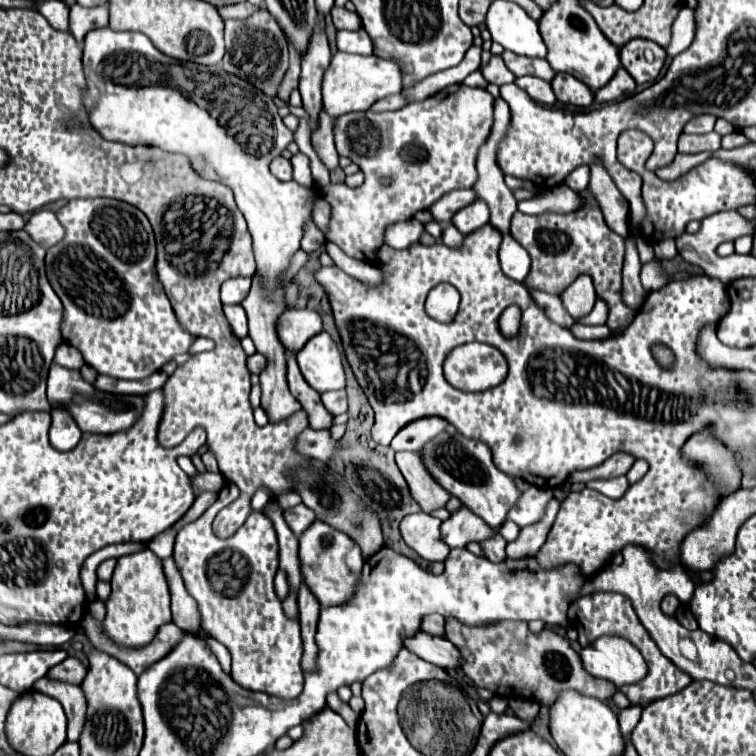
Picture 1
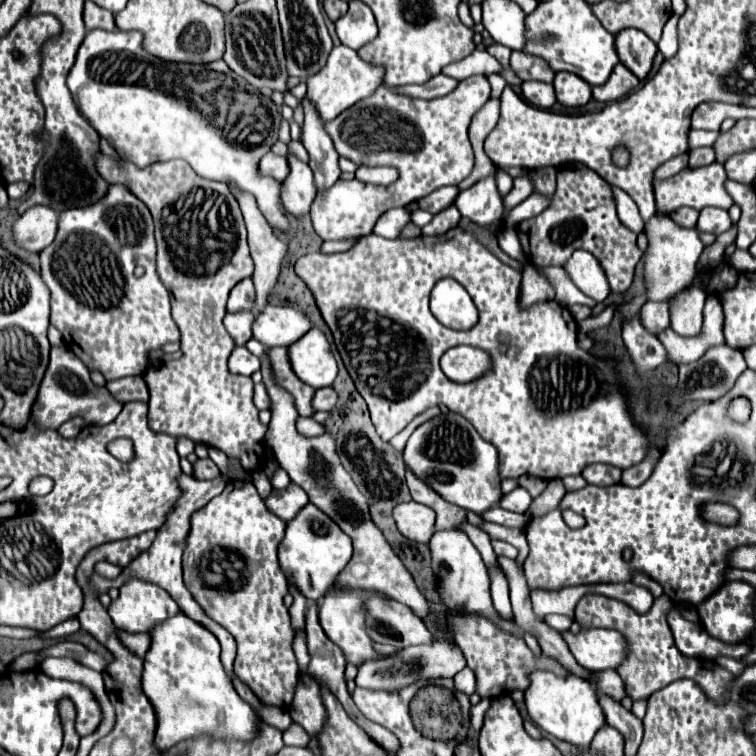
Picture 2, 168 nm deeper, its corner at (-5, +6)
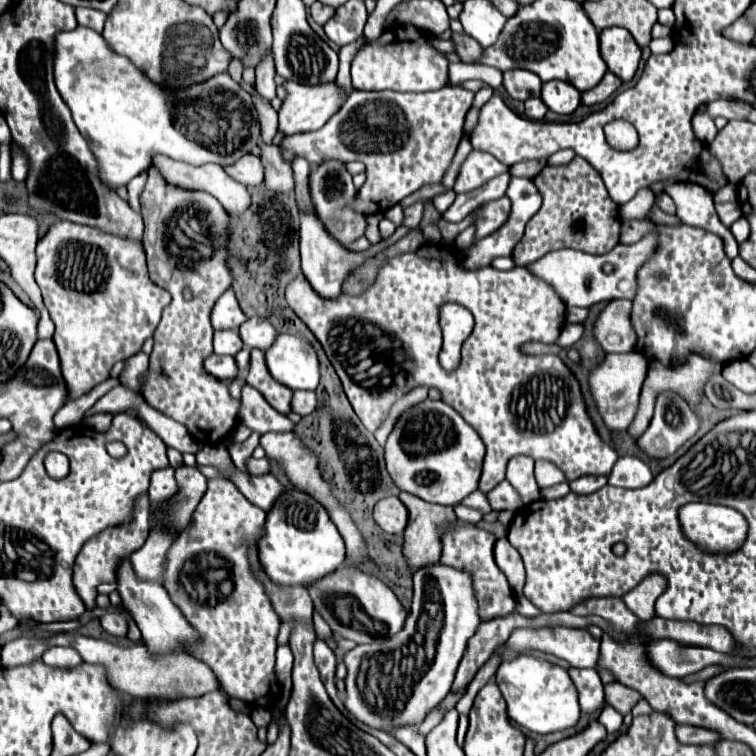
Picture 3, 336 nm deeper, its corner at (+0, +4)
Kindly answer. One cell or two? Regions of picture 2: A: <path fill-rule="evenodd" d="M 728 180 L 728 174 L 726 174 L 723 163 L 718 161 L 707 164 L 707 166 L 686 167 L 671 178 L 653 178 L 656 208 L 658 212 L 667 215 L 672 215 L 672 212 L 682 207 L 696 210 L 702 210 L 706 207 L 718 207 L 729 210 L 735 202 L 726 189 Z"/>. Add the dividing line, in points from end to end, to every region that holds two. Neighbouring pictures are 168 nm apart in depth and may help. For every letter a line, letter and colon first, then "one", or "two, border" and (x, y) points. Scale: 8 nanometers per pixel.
A: one

